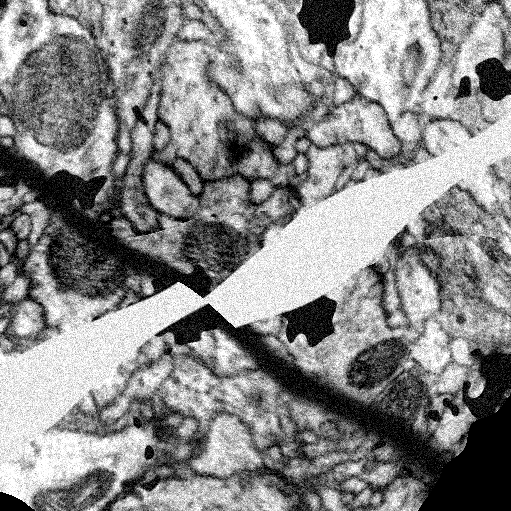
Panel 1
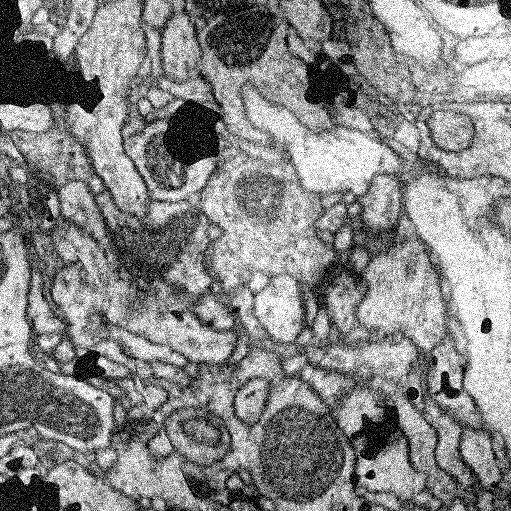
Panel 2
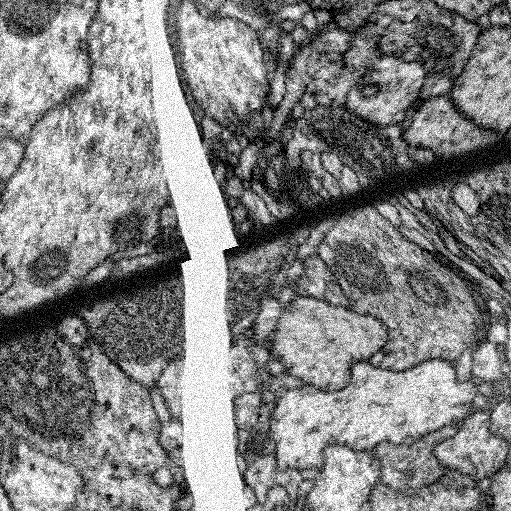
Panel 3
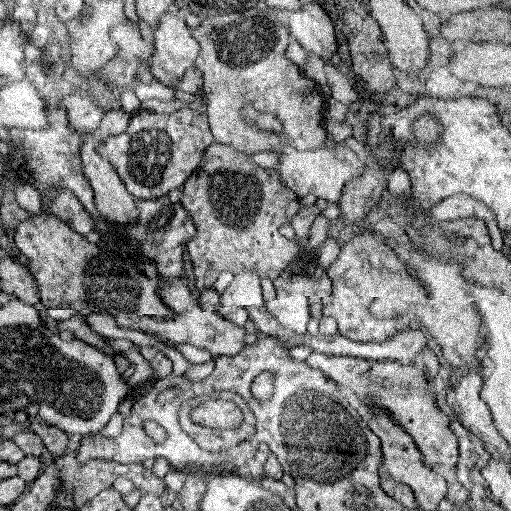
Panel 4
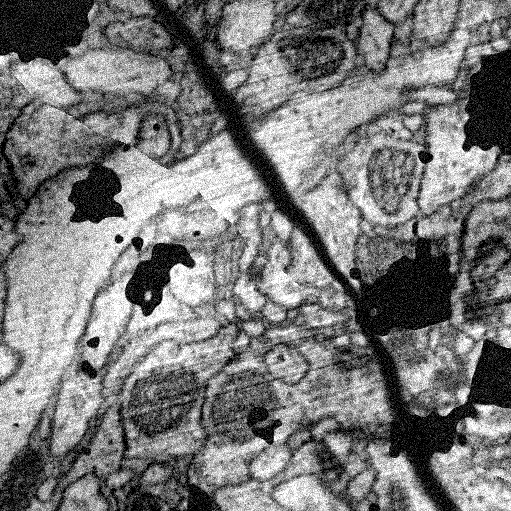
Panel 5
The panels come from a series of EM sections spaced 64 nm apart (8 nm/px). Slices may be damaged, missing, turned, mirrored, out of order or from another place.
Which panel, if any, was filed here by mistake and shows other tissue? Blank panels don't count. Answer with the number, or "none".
3

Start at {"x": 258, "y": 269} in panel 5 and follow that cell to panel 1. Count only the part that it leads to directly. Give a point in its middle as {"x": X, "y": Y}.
{"x": 168, "y": 195}

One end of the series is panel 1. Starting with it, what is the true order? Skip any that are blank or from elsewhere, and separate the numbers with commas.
1, 4, 2, 5

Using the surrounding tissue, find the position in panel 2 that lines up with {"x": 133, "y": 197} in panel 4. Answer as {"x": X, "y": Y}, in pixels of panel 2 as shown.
{"x": 154, "y": 199}

